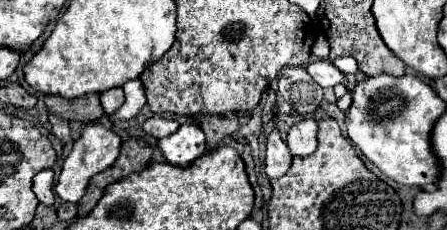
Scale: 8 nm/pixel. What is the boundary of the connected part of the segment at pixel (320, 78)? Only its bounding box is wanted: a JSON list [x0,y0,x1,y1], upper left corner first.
[307,59,349,87]

